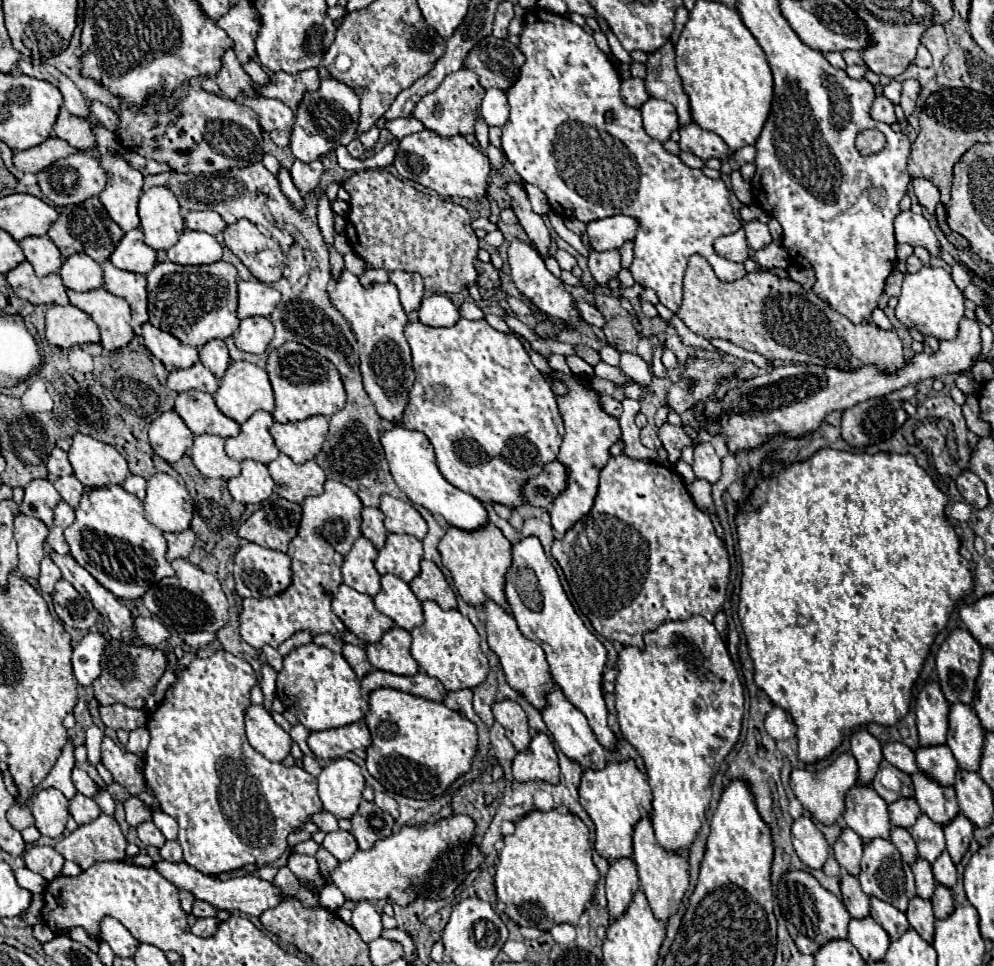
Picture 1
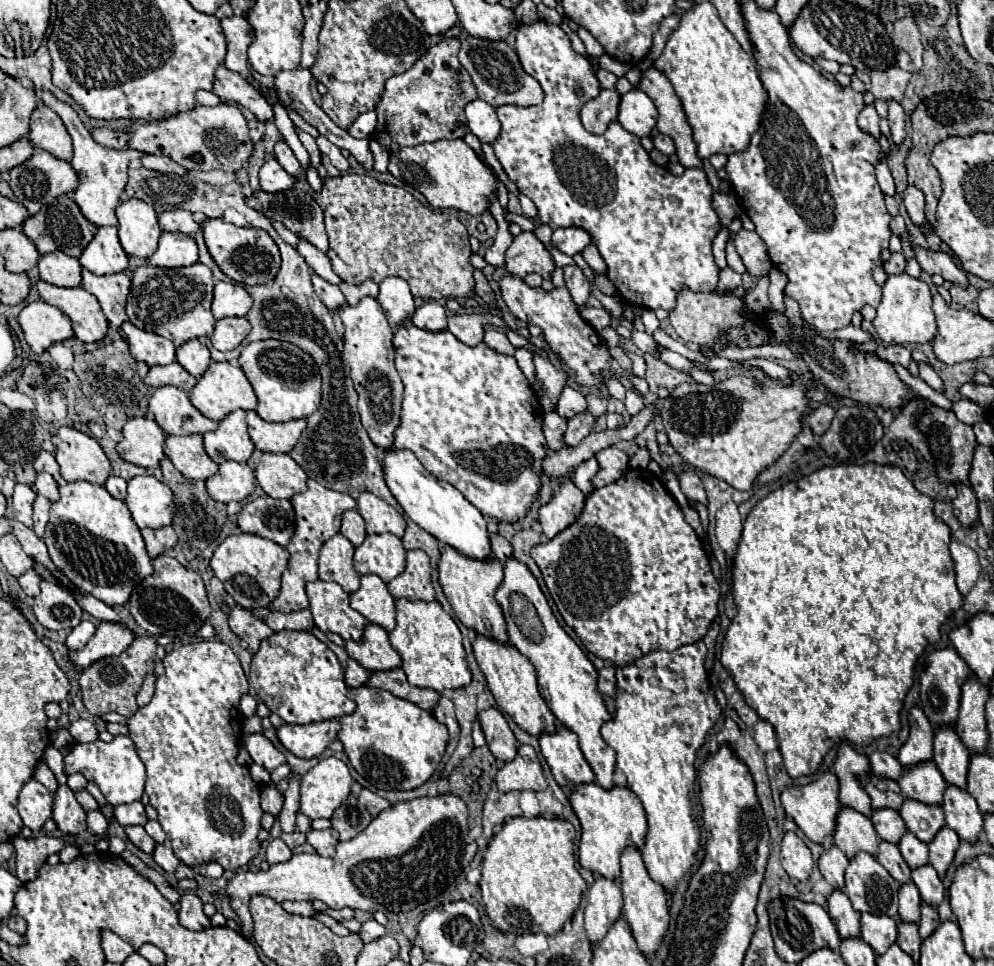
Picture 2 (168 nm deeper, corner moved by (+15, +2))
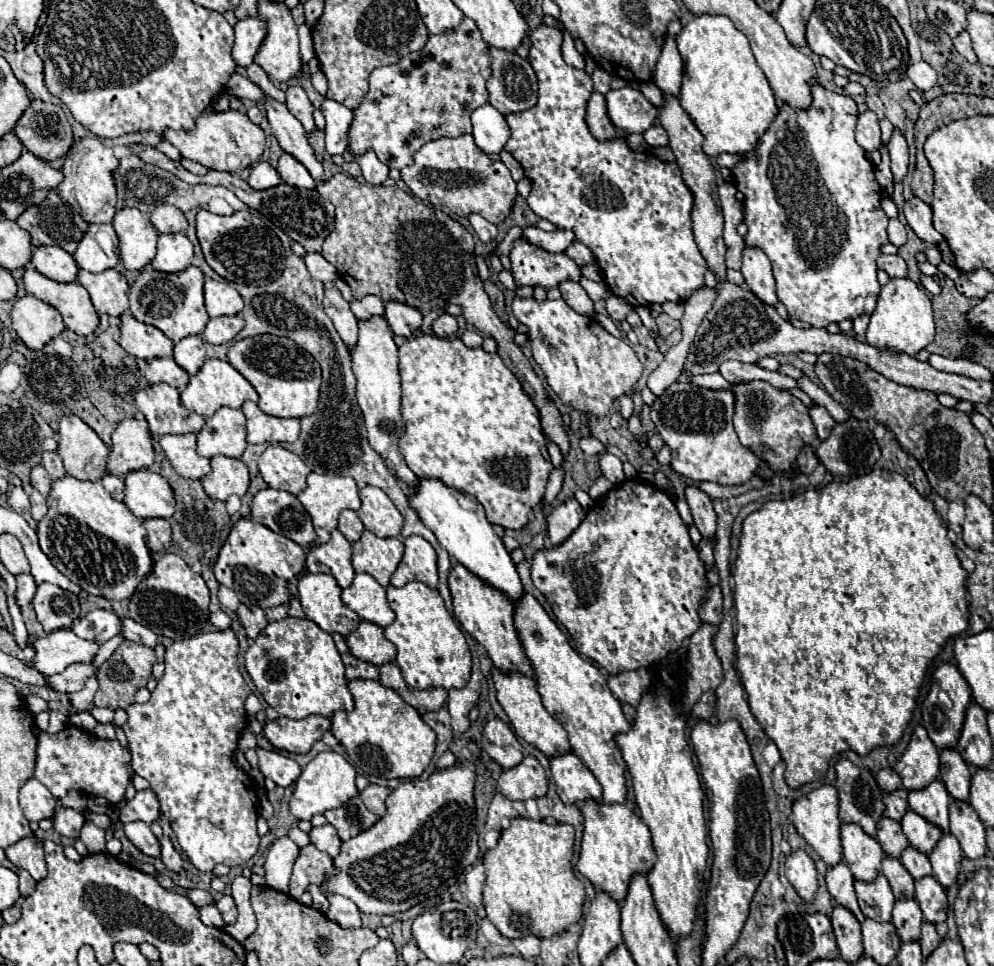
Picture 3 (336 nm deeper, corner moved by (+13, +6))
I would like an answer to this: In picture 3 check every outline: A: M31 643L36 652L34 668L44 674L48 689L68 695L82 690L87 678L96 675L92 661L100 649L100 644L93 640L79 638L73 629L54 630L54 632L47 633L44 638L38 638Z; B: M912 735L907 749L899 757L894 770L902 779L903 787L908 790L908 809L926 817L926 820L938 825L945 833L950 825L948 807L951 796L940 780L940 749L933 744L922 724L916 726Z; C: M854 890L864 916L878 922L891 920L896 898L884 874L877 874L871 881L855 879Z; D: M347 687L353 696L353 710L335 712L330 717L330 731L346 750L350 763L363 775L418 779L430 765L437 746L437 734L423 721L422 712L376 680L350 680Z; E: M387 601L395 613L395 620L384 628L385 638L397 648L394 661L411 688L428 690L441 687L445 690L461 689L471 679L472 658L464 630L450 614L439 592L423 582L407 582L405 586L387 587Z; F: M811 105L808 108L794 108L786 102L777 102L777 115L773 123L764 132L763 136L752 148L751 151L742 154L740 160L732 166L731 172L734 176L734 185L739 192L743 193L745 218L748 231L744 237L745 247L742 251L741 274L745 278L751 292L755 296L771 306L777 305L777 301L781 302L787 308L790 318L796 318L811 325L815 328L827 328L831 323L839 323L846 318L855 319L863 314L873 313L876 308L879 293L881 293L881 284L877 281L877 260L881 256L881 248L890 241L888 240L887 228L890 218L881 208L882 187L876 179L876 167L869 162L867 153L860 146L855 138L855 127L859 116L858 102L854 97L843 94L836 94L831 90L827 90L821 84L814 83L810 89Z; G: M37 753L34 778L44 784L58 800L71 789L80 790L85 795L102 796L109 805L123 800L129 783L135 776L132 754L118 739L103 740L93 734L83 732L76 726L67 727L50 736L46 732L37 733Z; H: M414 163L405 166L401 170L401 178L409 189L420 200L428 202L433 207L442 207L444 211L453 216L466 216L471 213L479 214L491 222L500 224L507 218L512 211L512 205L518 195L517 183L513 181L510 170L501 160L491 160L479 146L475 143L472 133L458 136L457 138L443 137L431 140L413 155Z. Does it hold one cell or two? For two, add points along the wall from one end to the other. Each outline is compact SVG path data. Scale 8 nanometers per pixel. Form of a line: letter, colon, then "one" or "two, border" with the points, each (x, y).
A: two, border (91, 663), (72, 663), (59, 673), (44, 676)
B: two, border (939, 777), (937, 776), (932, 779), (922, 788), (911, 788), (908, 791)
C: one
D: one
E: one
F: two, border (746, 245), (756, 245), (770, 261), (775, 283), (775, 294), (778, 300)
G: one
H: one

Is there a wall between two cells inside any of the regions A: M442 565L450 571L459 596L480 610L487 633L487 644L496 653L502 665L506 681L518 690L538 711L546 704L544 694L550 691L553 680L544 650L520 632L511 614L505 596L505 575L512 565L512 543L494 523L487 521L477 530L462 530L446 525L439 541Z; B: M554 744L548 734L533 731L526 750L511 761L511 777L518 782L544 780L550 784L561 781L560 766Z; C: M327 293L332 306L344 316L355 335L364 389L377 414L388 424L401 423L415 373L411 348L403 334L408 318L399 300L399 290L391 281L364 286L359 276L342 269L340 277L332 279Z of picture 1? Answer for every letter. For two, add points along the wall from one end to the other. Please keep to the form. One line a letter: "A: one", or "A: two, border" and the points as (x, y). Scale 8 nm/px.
A: two, border (478, 608), (487, 599), (491, 599), (499, 603), (510, 613)
B: one
C: one

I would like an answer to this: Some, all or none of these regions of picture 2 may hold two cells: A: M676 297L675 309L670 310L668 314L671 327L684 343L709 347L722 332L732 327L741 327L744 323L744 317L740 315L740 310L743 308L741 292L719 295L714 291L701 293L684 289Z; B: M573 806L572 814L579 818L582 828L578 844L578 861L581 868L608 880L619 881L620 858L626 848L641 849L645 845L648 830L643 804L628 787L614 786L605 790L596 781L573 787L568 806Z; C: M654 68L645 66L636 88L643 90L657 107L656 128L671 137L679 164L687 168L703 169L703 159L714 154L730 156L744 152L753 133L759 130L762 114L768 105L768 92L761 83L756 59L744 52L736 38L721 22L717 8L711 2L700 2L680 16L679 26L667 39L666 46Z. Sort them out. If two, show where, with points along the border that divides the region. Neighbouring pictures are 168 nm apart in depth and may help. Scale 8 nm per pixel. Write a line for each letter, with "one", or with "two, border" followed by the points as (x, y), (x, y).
A: one
B: one
C: two, border (654, 67), (670, 81), (682, 105), (685, 119), (692, 130), (696, 153), (702, 159)

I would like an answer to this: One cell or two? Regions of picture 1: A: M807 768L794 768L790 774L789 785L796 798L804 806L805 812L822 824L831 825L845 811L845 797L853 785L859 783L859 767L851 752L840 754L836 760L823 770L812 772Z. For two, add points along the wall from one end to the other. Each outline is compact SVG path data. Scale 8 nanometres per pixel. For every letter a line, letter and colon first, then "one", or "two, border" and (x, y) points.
A: one

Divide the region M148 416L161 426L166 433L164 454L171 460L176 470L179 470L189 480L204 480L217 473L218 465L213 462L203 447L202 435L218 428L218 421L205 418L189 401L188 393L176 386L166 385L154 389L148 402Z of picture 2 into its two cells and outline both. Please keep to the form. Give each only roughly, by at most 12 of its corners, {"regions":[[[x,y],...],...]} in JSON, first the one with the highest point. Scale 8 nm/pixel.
{"regions":[[[171,385],[152,391],[148,416],[166,435],[205,435],[205,418],[188,393]],[[166,435],[164,454],[189,480],[207,481],[218,465],[202,435]]]}

